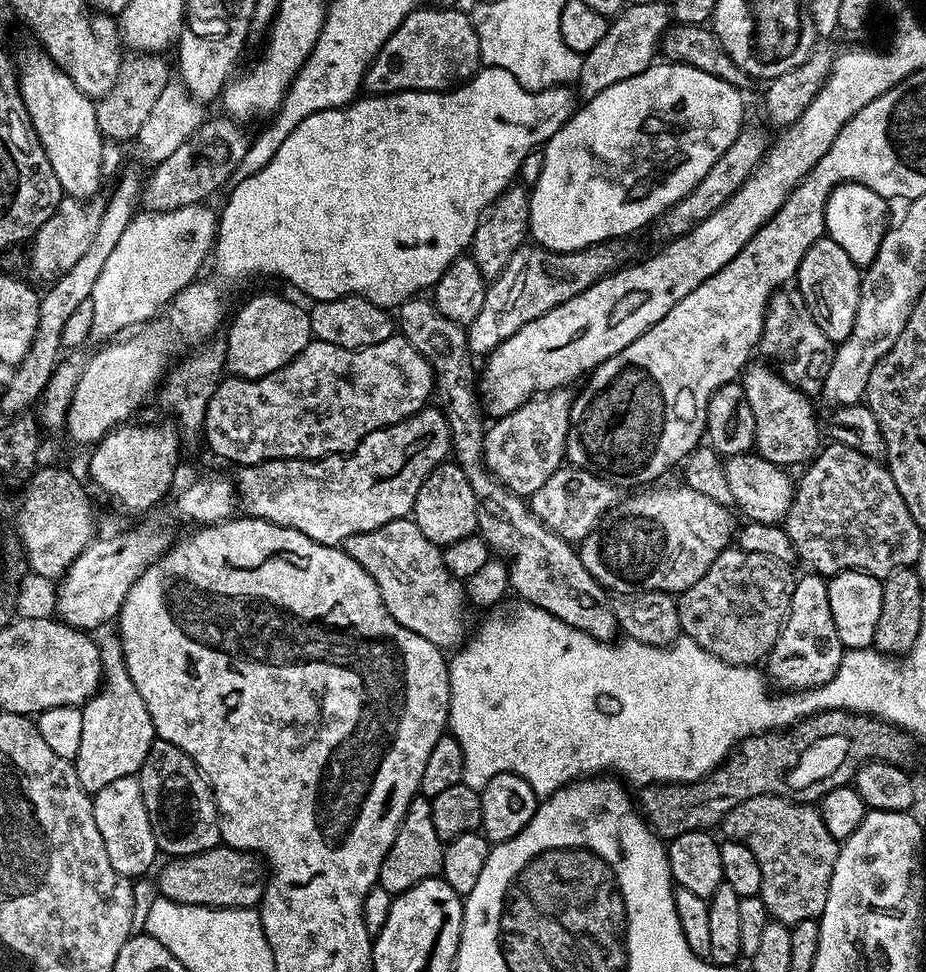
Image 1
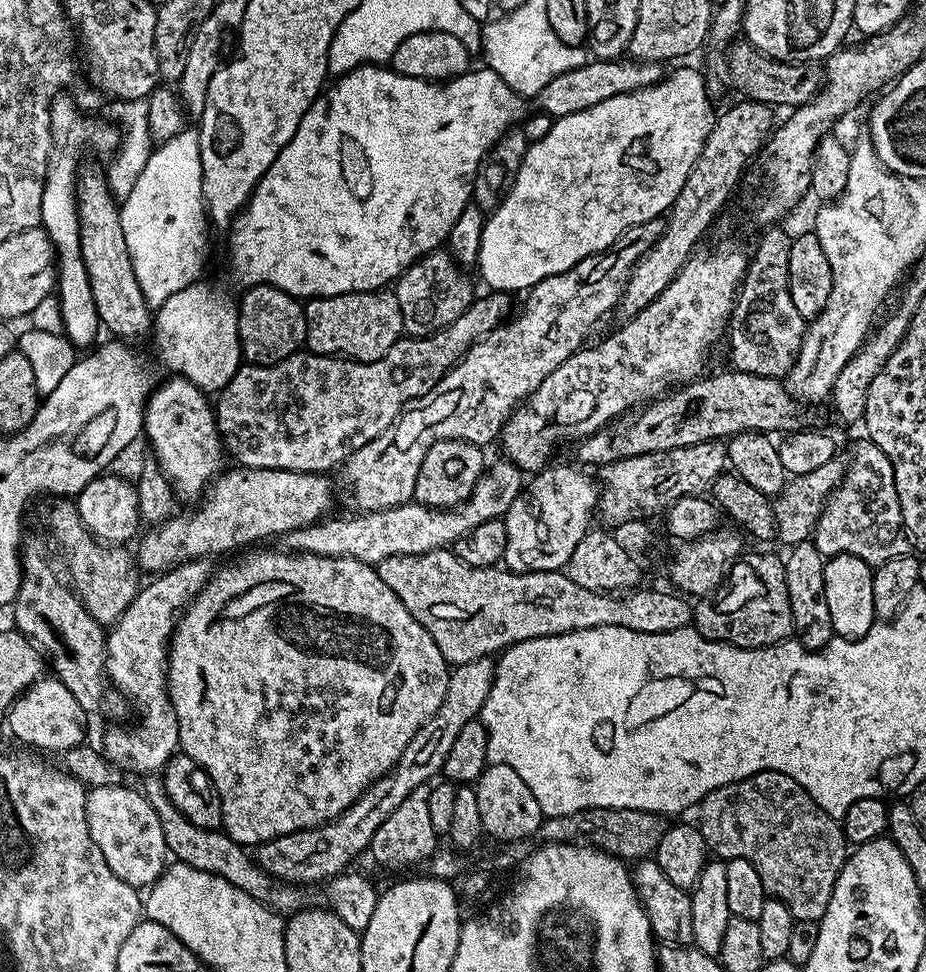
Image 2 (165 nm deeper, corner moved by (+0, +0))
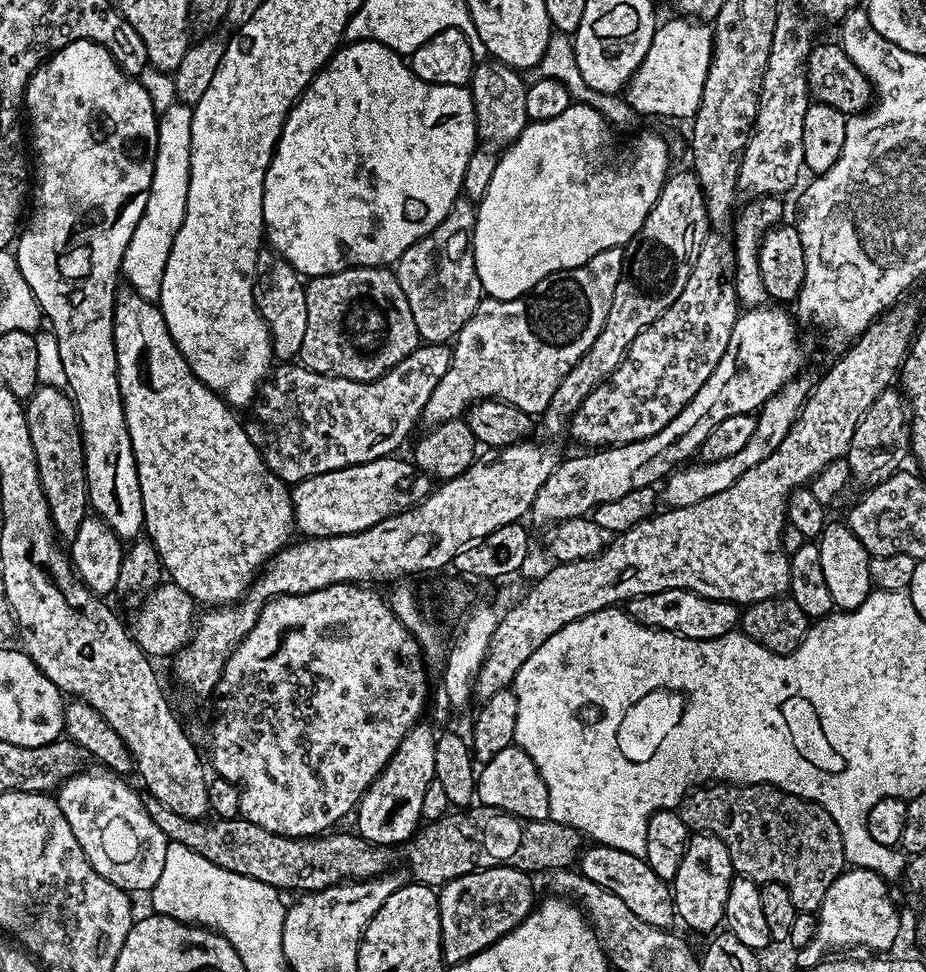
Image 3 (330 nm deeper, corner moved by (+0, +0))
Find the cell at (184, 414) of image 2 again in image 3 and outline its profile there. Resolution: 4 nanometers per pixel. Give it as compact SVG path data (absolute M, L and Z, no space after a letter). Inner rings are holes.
M127 286L117 287L116 301L114 302L114 350L116 351L116 365L118 366L118 386L120 387L120 397L124 403L124 417L126 418L126 426L130 434L130 442L134 450L134 458L136 459L136 469L138 470L138 482L142 486L142 510L144 511L144 526L143 531L146 533L147 539L152 541L152 545L158 550L160 555L160 562L163 571L166 573L167 579L178 585L182 590L186 590L186 594L190 594L193 600L199 602L204 606L228 606L233 602L239 601L244 593L252 587L253 580L258 575L258 570L263 569L265 565L271 561L273 556L277 556L282 549L293 539L294 536L294 521L292 518L292 493L289 485L285 484L283 480L278 479L275 474L266 466L266 462L260 457L260 451L254 446L254 442L250 442L248 437L248 429L242 423L235 411L227 404L225 400L214 390L207 388L190 370L190 366L186 362L186 358L182 358L182 354L178 350L178 346L174 342L174 338L170 338L170 330L166 326L166 318L162 318L160 313L159 303L142 298L142 294L138 294L132 288Z

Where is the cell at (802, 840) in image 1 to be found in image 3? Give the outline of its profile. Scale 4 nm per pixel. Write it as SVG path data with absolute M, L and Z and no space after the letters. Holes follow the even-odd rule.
M712 782L707 786L696 786L685 796L684 801L680 803L678 811L682 822L686 822L686 826L693 833L707 834L719 838L730 854L732 871L735 875L750 878L754 883L759 885L781 884L782 886L786 886L786 890L790 890L790 898L794 898L794 906L797 912L819 912L826 892L830 888L830 884L834 882L835 879L838 879L841 872L846 868L842 834L838 830L834 818L830 818L830 814L826 814L826 810L822 806L815 804L813 800L803 800L800 796L795 796L789 792L782 791L780 788L775 788L773 784L730 784L727 782Z

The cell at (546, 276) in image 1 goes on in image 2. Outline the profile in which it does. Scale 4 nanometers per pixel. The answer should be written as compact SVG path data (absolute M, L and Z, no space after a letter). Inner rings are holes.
M495 290L487 293L489 296L473 299L471 306L466 310L466 314L462 314L462 318L454 318L454 322L450 322L450 326L446 326L442 330L438 330L432 336L418 336L415 338L402 338L394 346L390 346L390 350L386 350L386 354L382 358L378 358L374 362L362 362L361 360L346 360L343 356L319 356L316 352L301 350L296 352L290 358L286 358L277 364L262 365L241 363L240 369L234 374L234 378L230 378L230 382L221 390L214 400L214 411L216 414L216 425L220 431L220 438L224 441L224 446L229 457L236 459L235 463L241 468L269 468L270 470L290 470L291 472L319 472L321 474L331 473L331 468L343 465L349 456L353 456L362 446L366 446L366 442L370 442L374 438L378 438L378 434L382 434L382 430L386 430L394 422L397 414L405 408L411 400L417 400L420 396L426 395L434 385L444 375L461 360L467 352L485 336L489 336L495 328L499 328L513 315L512 308L513 297L506 292L498 292Z

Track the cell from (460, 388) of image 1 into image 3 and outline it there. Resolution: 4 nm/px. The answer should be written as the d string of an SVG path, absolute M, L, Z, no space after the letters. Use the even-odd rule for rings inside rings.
M461 198L450 206L446 218L423 236L406 254L402 254L394 265L402 294L410 302L414 314L414 326L425 344L448 344L470 322L474 310L478 310L485 295L478 270L474 262L474 230L476 229L477 205Z

